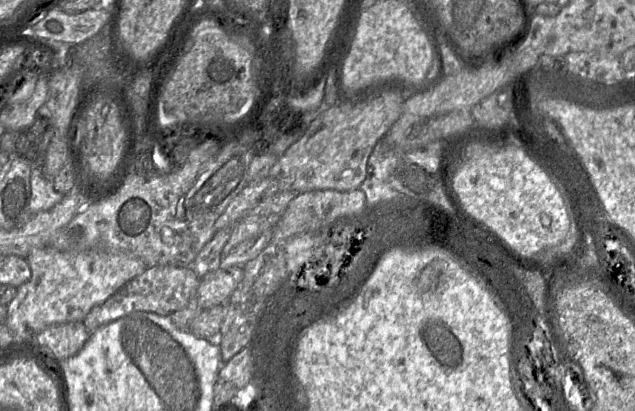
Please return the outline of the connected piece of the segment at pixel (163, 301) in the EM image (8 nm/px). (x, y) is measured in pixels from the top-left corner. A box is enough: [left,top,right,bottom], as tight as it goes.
[83,266,200,331]

